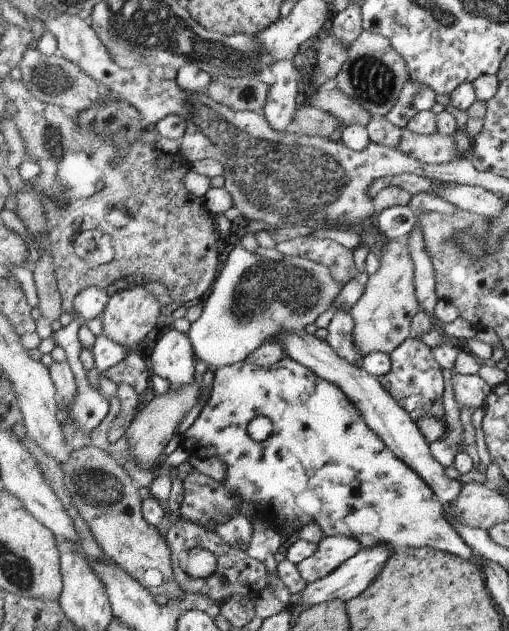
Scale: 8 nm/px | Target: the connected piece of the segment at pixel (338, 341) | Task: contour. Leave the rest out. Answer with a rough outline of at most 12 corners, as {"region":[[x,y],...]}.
{"region":[[339,310],[326,342],[341,358],[362,367],[354,344],[354,318]]}

